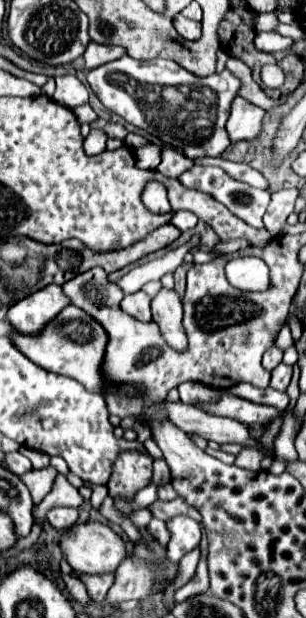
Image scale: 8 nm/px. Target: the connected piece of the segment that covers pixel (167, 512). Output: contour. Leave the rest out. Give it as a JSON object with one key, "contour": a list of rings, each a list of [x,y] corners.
{"contour":[[[179,497],[173,499],[173,501],[155,501],[155,503],[151,503],[147,509],[151,511],[153,517],[163,519],[163,521],[167,521],[167,519],[171,519],[171,517],[175,517],[175,515],[189,515],[191,519],[201,521],[199,511],[197,511],[195,507],[183,503],[183,499],[179,499]]]}

